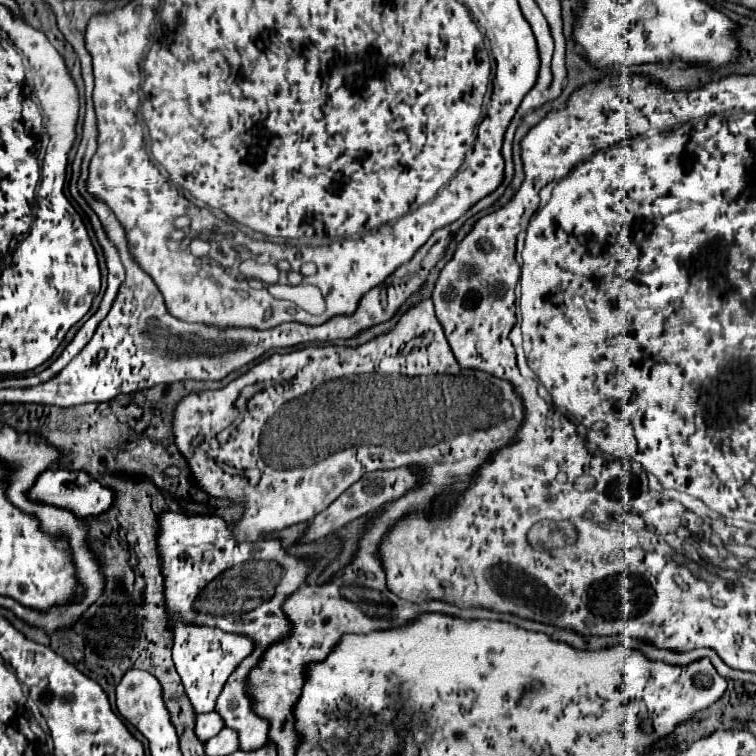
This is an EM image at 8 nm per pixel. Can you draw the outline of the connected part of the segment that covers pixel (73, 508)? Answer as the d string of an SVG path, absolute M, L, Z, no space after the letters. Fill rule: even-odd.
M45 470L45 472L41 472L35 480L35 484L27 490L27 498L33 502L39 502L39 504L49 504L49 506L69 510L81 518L97 516L97 512L105 512L105 508L109 508L109 504L113 504L113 492L109 492L109 488L97 484L97 480L93 480L87 472L79 472L79 470Z

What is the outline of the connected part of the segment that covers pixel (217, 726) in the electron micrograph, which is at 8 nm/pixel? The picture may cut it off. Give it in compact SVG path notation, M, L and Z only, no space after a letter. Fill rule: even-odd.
M207 712L207 714L197 714L195 720L195 734L201 742L213 738L225 724L221 724L221 716L217 712Z

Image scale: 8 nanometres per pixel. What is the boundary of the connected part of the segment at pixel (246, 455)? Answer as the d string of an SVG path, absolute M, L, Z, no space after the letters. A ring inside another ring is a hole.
M431 298L417 302L413 308L401 314L391 332L381 334L363 346L305 346L301 350L273 354L265 360L265 368L261 368L259 362L247 374L235 378L221 390L191 392L183 396L175 408L175 444L189 462L193 478L207 494L215 498L229 498L243 506L241 538L249 542L257 542L271 532L311 520L365 472L391 470L399 466L415 466L421 472L419 484L411 492L405 492L399 500L389 502L377 516L369 520L361 532L353 560L341 572L337 572L323 586L301 584L297 592L285 600L283 612L291 624L291 630L283 640L269 644L261 660L265 660L269 668L285 668L285 656L293 656L293 664L301 660L301 672L305 672L307 662L325 660L325 656L347 632L359 634L411 622L419 610L391 610L389 606L385 570L375 556L377 542L381 542L389 526L393 526L393 522L401 516L415 510L437 508L437 494L445 492L441 484L461 478L463 488L467 488L473 472L477 472L477 468L497 448L501 448L501 444L509 444L509 440L513 440L513 432L521 426L521 420L521 400L509 382L479 370L463 370L457 364L443 334L443 326L435 318ZM419 336L423 336L421 346L415 346L405 356L397 354L405 342ZM249 384L259 384L263 390L249 400L249 408L241 414L241 418L237 418L239 410L235 400ZM249 468L261 470L257 488L249 486L247 476L241 472ZM359 586L371 588L367 598L359 598Z

